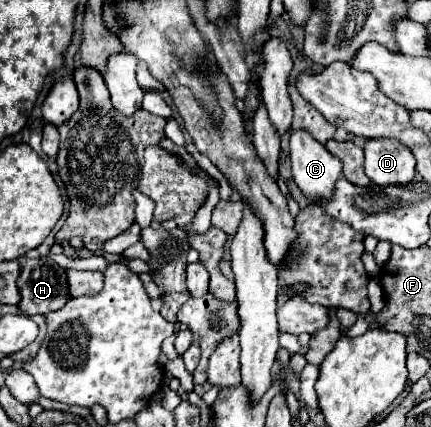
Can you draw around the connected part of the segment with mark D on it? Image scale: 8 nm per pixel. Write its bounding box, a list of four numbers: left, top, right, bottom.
[365,139,415,187]

